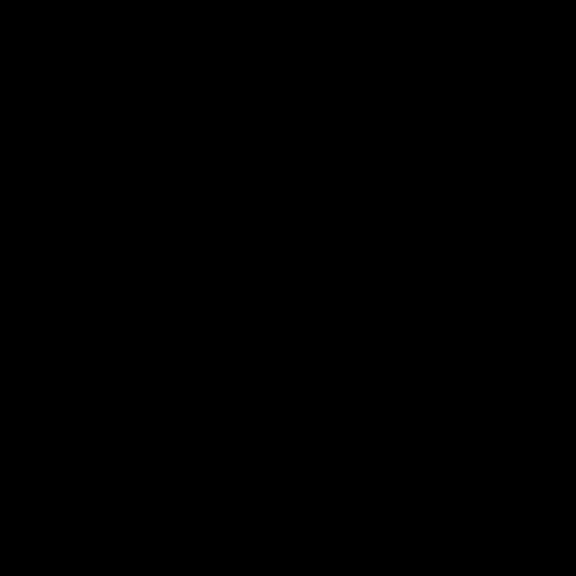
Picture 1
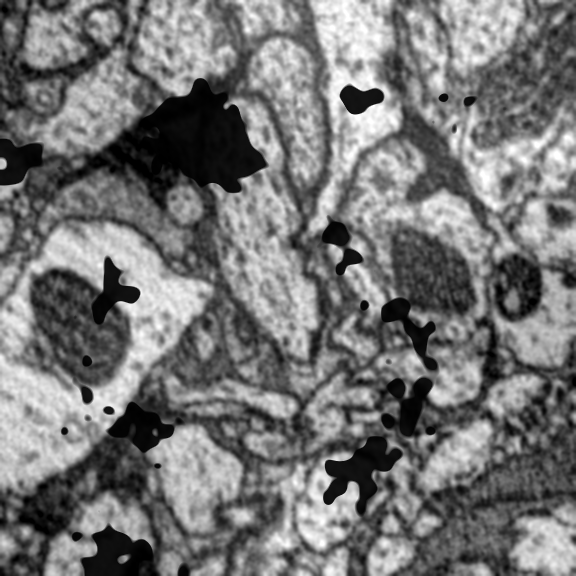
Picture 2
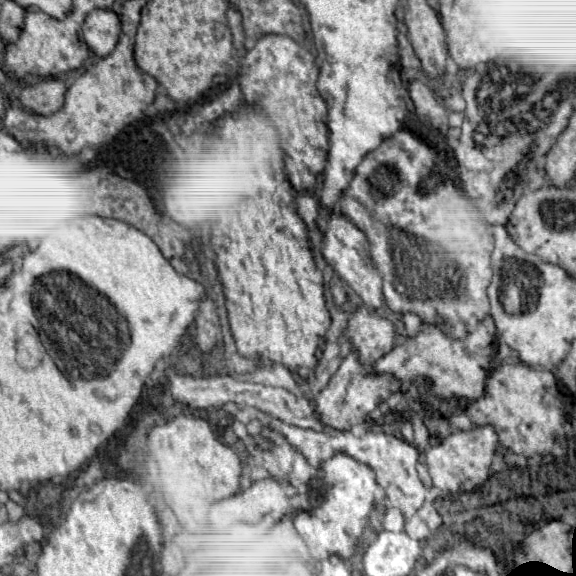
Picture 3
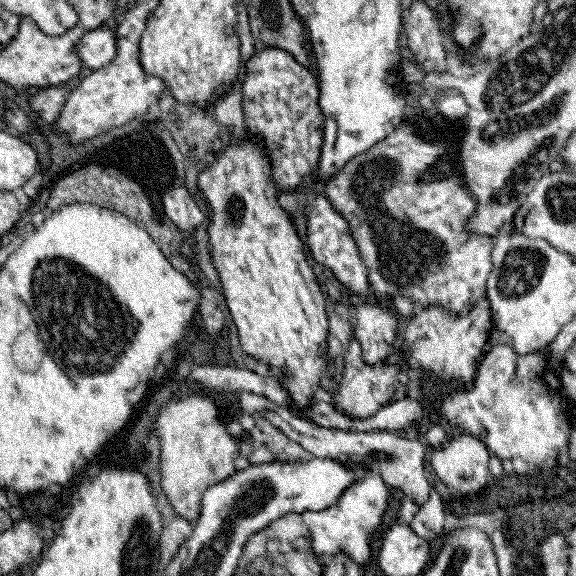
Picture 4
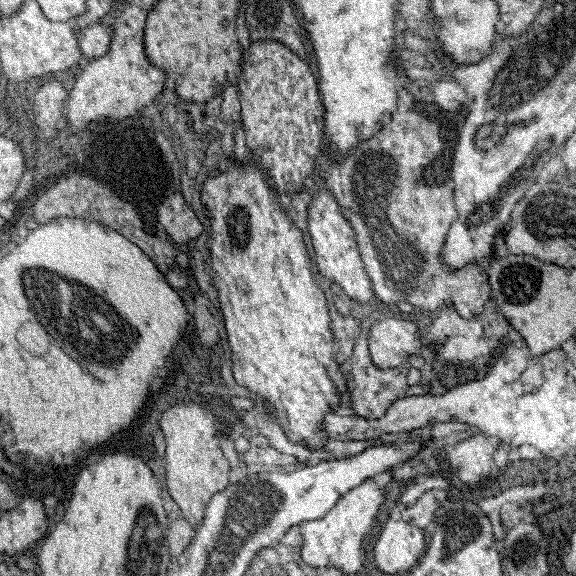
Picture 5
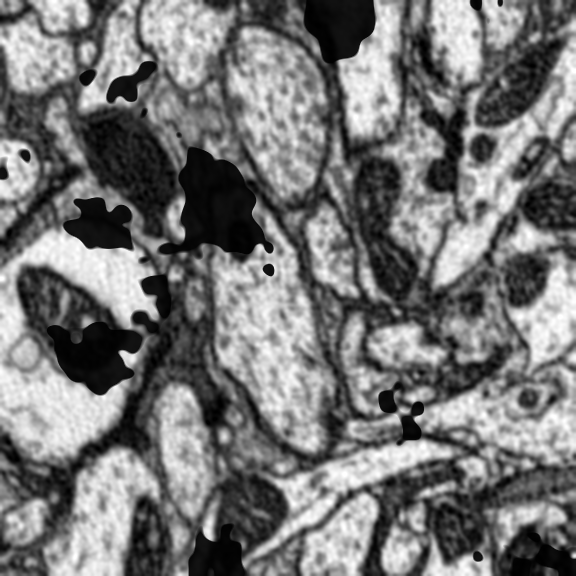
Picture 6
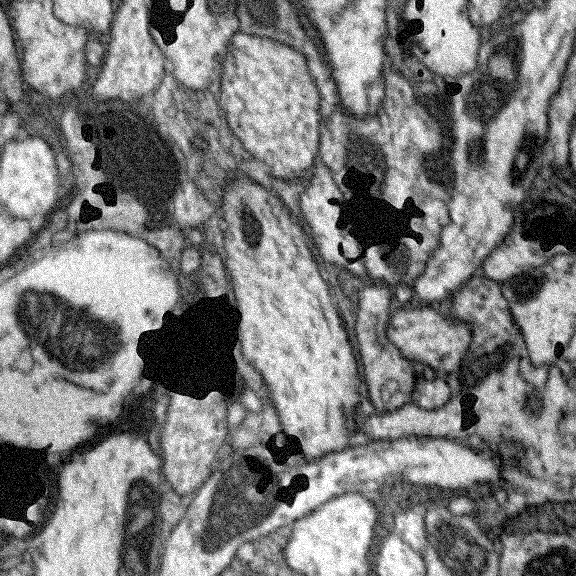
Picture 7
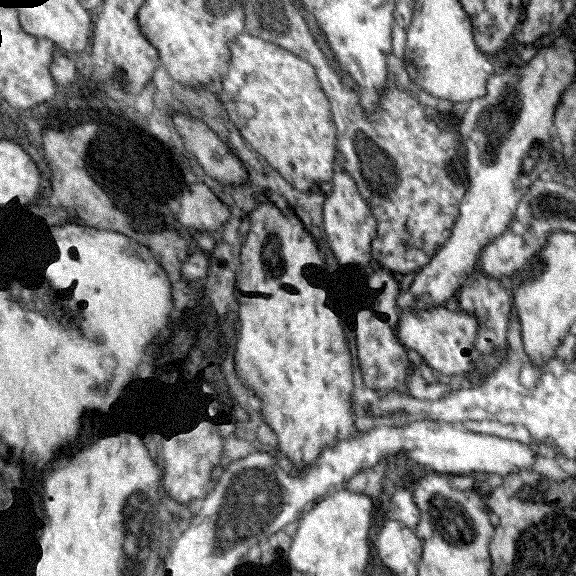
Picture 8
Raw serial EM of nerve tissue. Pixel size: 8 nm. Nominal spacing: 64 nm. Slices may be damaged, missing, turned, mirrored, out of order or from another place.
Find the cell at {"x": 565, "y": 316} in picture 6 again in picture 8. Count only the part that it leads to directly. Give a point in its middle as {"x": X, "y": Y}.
{"x": 552, "y": 291}

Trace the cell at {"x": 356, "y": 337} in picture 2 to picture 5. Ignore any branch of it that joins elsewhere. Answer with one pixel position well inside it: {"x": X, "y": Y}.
{"x": 391, "y": 341}

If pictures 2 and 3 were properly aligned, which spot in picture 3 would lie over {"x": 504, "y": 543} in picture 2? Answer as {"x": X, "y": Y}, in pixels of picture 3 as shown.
{"x": 504, "y": 543}

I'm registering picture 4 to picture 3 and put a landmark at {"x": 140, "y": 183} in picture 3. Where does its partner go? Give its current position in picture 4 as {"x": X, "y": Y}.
{"x": 140, "y": 181}

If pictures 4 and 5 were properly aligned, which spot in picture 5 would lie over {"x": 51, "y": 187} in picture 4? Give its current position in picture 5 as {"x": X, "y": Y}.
{"x": 33, "y": 201}

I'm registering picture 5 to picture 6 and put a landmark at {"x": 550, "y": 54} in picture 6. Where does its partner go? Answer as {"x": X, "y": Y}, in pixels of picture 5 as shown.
{"x": 572, "y": 28}

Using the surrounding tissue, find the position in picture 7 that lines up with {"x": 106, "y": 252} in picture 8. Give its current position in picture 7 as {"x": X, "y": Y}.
{"x": 113, "y": 260}

